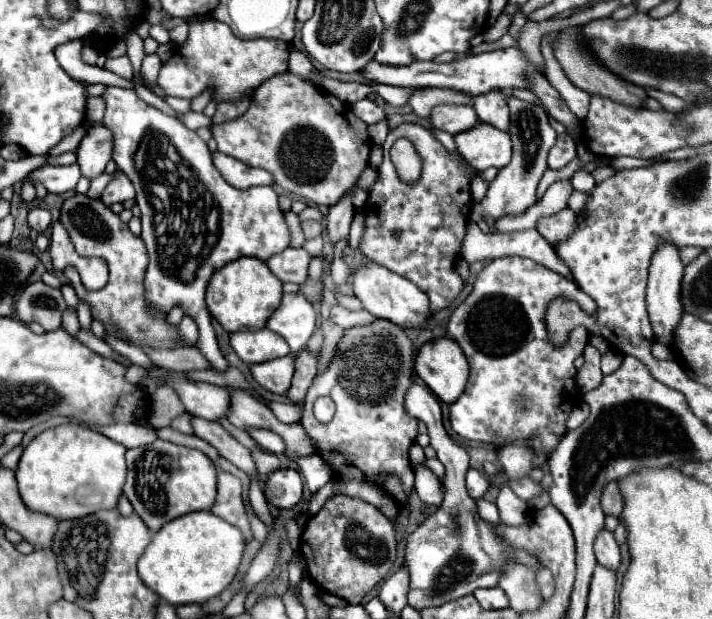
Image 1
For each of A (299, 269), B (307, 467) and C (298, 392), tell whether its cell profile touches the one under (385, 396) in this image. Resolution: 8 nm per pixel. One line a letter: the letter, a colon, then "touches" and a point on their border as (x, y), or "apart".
A: apart
B: touches (325, 463)
C: touches (308, 388)

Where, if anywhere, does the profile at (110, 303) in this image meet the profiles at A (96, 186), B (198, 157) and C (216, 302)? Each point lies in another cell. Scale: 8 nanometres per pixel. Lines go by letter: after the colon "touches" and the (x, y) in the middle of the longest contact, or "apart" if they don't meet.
A: touches (91, 197)
B: touches (143, 280)
C: apart

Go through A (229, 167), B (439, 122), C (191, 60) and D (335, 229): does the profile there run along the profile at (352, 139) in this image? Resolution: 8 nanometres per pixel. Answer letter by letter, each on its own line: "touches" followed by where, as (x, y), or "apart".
A: touches (248, 164)
B: apart
C: touches (266, 80)
D: touches (338, 200)

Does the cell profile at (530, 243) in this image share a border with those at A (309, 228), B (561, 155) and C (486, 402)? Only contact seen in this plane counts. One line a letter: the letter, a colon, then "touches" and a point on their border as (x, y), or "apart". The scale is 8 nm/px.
A: apart
B: apart
C: touches (535, 262)

